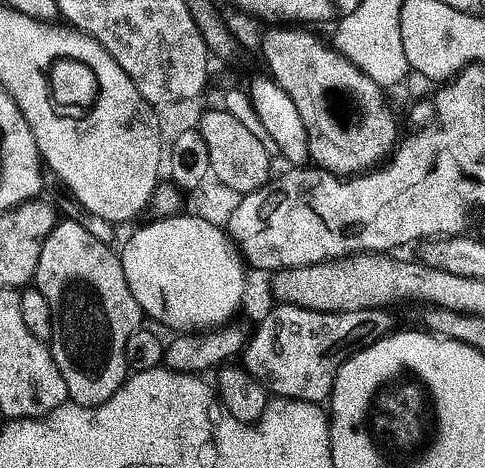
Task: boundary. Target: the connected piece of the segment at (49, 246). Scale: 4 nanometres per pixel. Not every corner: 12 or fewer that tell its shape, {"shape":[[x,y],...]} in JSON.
{"shape":[[63,222],[45,242],[33,280],[92,290],[115,316],[103,336],[107,372],[125,375],[145,313],[120,253]]}

